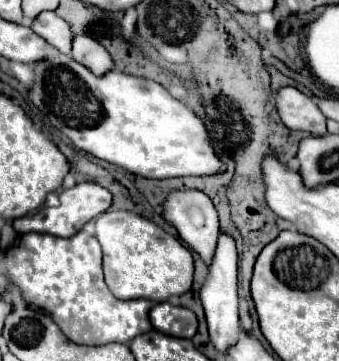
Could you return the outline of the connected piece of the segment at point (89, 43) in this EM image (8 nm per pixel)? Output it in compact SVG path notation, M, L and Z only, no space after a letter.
M76 34L74 36L72 56L74 56L74 60L86 64L96 74L106 74L106 70L114 68L108 50L88 34Z

